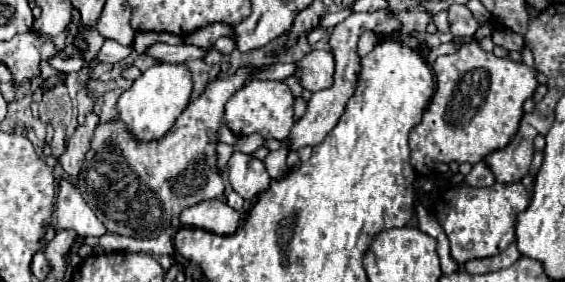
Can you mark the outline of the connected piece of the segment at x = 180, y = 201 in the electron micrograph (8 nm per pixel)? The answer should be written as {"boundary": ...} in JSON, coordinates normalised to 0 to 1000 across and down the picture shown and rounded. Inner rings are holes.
{"boundary":[[[435,238],[404,280],[368,294],[365,323],[322,394],[304,457],[265,507],[241,500],[216,429],[170,450],[163,521],[138,621],[138,670],[191,826],[273,848],[322,741],[396,684],[393,628],[382,606],[382,465],[396,436],[393,408],[404,344],[425,316],[446,259],[450,245]],[[255,656],[280,699],[255,699]]]}

